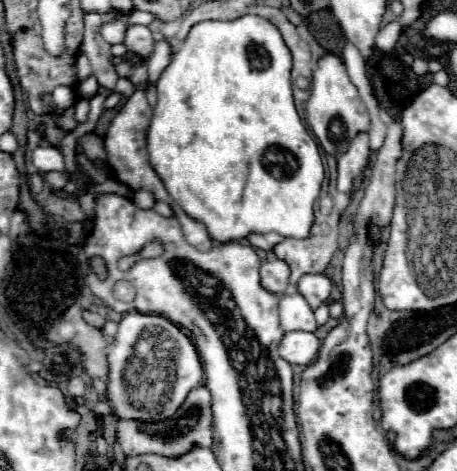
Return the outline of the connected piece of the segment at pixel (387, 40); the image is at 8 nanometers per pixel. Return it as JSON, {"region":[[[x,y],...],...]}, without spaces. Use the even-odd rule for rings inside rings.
{"region":[[[397,20],[385,24],[385,26],[379,30],[377,38],[375,38],[377,48],[379,48],[381,52],[389,52],[389,50],[393,50],[393,46],[395,46],[395,42],[399,40],[401,32],[403,32],[403,28],[401,28],[401,24],[399,24]]]}

